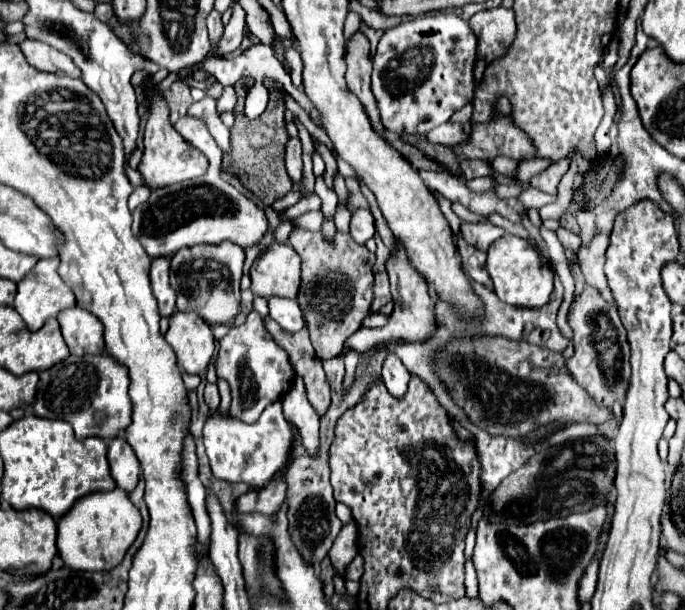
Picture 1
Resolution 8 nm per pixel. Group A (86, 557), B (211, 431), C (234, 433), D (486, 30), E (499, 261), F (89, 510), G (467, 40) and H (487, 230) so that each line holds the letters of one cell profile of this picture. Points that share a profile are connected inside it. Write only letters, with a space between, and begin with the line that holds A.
A F
B C
D
E
G
H

